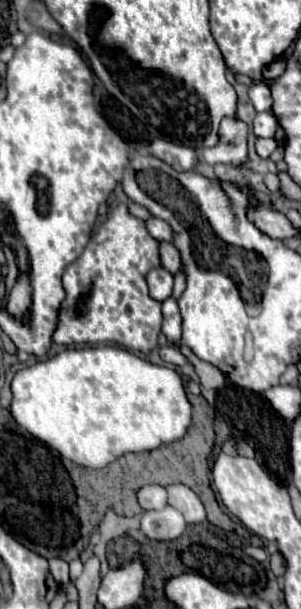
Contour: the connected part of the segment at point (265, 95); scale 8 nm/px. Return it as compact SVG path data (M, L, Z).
M253 83L251 89L249 89L249 97L255 105L257 111L269 111L271 109L271 91L269 91L269 85L265 83Z

